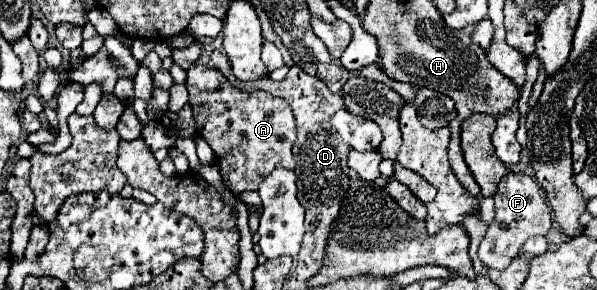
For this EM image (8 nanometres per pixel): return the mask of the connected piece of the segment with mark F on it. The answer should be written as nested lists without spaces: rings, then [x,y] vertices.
[[[509,174],[499,186],[495,200],[495,218],[487,228],[487,234],[479,246],[479,258],[487,268],[503,270],[507,268],[523,248],[523,244],[533,236],[545,236],[551,228],[551,210],[545,202],[543,190],[531,176],[525,174]]]

